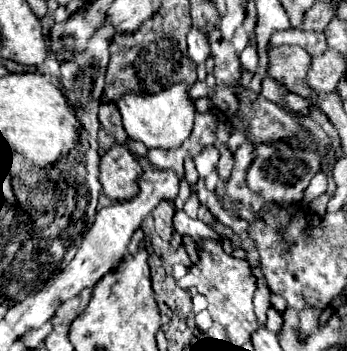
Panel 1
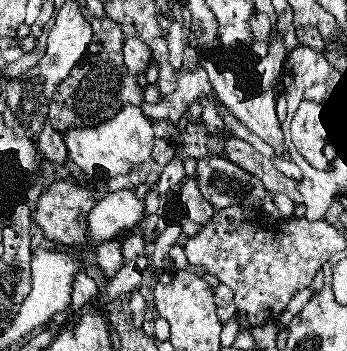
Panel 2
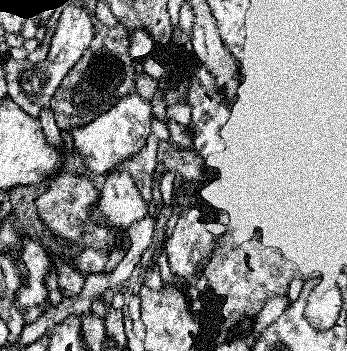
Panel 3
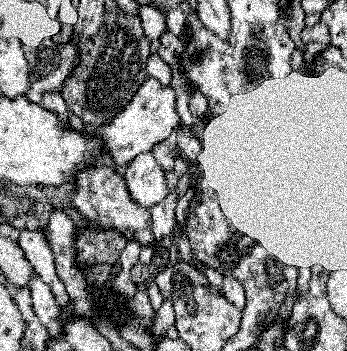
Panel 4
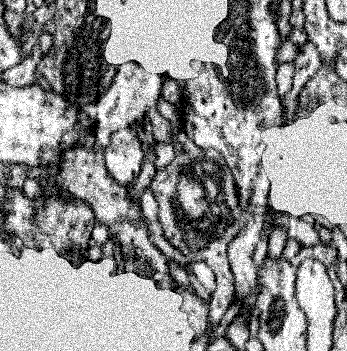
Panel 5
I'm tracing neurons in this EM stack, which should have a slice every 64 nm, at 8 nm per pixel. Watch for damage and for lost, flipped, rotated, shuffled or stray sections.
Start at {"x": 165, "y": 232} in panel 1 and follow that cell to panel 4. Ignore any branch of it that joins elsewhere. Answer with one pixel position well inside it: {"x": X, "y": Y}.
{"x": 105, "y": 246}

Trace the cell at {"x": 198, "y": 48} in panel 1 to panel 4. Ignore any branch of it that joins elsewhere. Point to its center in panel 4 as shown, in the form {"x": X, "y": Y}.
{"x": 153, "y": 20}

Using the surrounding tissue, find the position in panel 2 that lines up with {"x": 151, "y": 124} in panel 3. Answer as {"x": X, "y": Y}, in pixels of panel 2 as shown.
{"x": 159, "y": 136}

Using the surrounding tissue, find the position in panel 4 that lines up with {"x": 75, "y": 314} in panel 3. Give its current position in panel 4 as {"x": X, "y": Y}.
{"x": 96, "y": 297}

